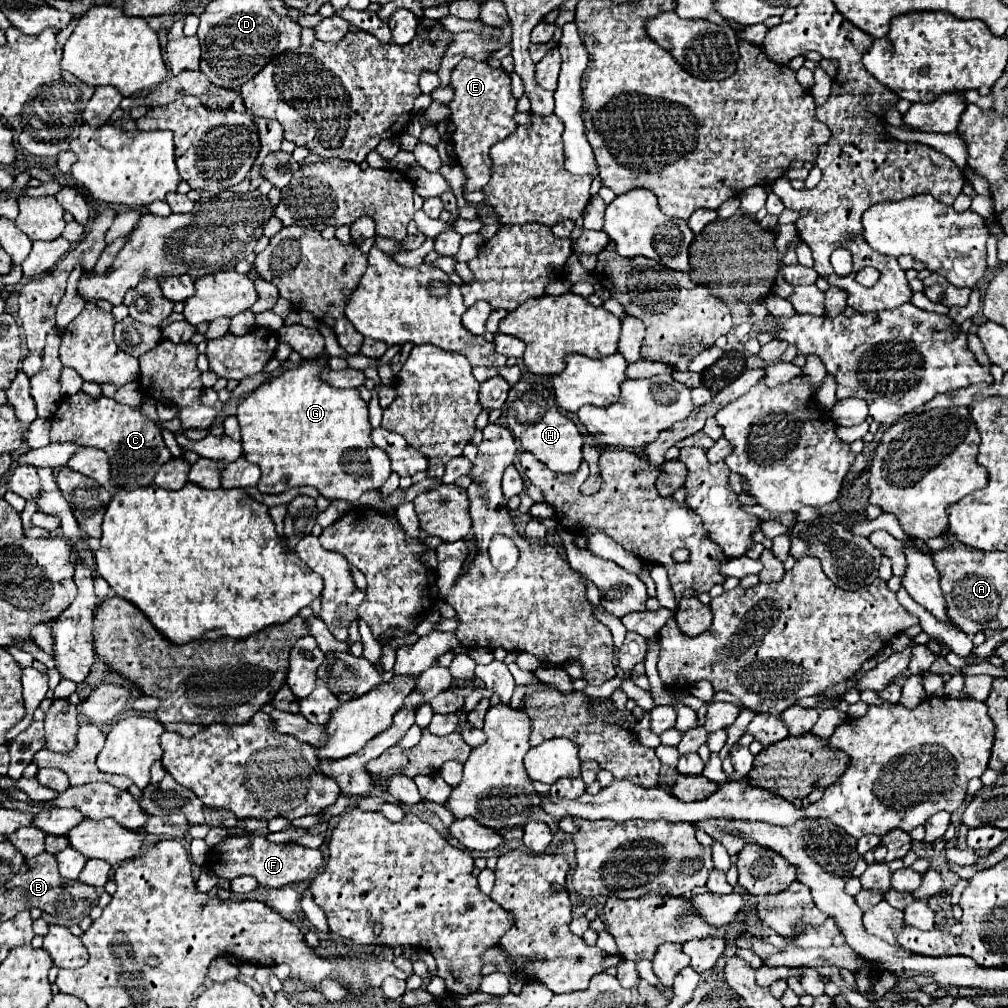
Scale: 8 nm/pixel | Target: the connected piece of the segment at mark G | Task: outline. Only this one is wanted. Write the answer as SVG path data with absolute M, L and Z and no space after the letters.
M326 356L284 370L238 406L242 428L242 454L262 470L258 490L282 494L298 486L314 486L328 500L346 500L352 508L368 490L378 490L390 476L384 450L372 446L368 430L368 406L356 388L336 390L320 382L318 372L326 368Z

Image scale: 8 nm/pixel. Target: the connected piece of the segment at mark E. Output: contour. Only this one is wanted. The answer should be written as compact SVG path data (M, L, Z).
M466 58L454 68L450 84L454 88L454 100L448 108L452 110L450 120L456 124L456 132L450 138L456 148L456 160L468 176L464 190L482 190L490 178L490 148L516 130L516 122L512 122L516 98L510 94L510 76L502 68L496 70L486 62Z

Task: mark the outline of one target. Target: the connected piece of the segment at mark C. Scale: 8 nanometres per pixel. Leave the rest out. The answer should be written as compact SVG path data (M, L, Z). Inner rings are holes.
M78 392L64 402L60 402L56 414L50 422L50 440L52 442L76 442L80 446L94 446L108 454L112 464L112 488L144 488L152 484L156 472L172 458L168 452L162 430L156 422L148 420L140 408L130 408L118 404L112 398L90 398L84 392Z

